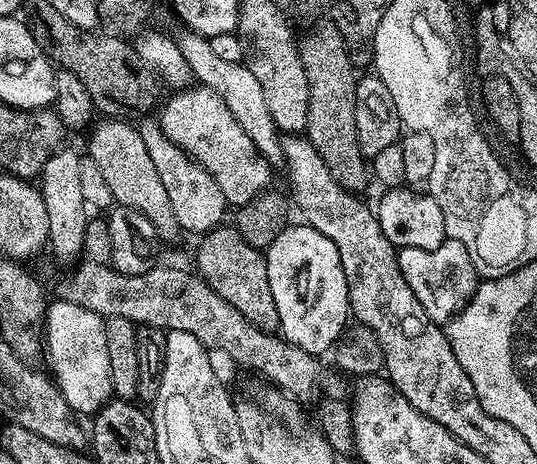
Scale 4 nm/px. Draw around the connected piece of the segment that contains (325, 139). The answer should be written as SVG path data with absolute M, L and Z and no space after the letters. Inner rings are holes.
M336 25L321 26L299 42L303 68L309 85L309 111L303 134L323 156L327 172L344 190L360 195L371 183L371 166L357 143L355 132L355 88L359 77Z

